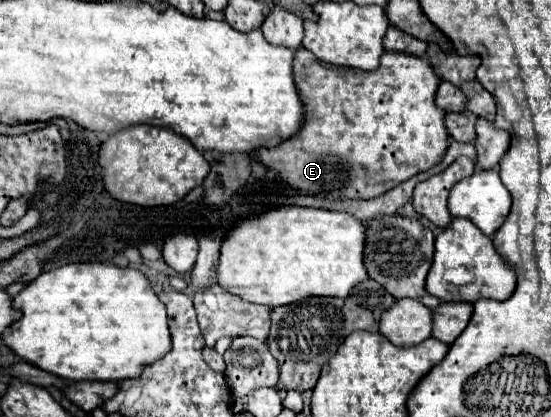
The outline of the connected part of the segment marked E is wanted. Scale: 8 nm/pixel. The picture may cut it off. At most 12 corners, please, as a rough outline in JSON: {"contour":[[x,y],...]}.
{"contour":[[294,53],[302,127],[254,153],[294,191],[374,199],[440,163],[426,57]]}

